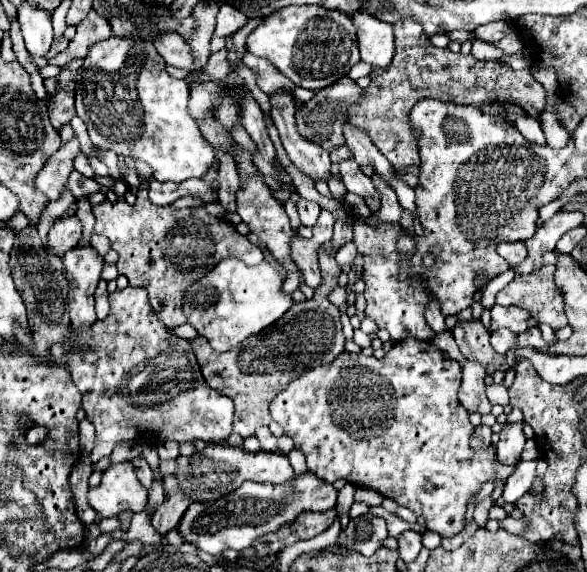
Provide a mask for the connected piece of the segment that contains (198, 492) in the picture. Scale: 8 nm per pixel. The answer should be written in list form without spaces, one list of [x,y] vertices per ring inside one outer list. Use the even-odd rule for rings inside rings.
[[[209,445],[203,451],[197,451],[193,457],[179,457],[177,459],[179,469],[177,477],[183,485],[183,491],[191,493],[193,501],[213,501],[221,495],[227,495],[231,489],[237,489],[243,481],[255,481],[255,483],[287,483],[295,479],[295,473],[289,465],[289,459],[285,453],[247,453],[237,447],[225,447],[225,445]]]

